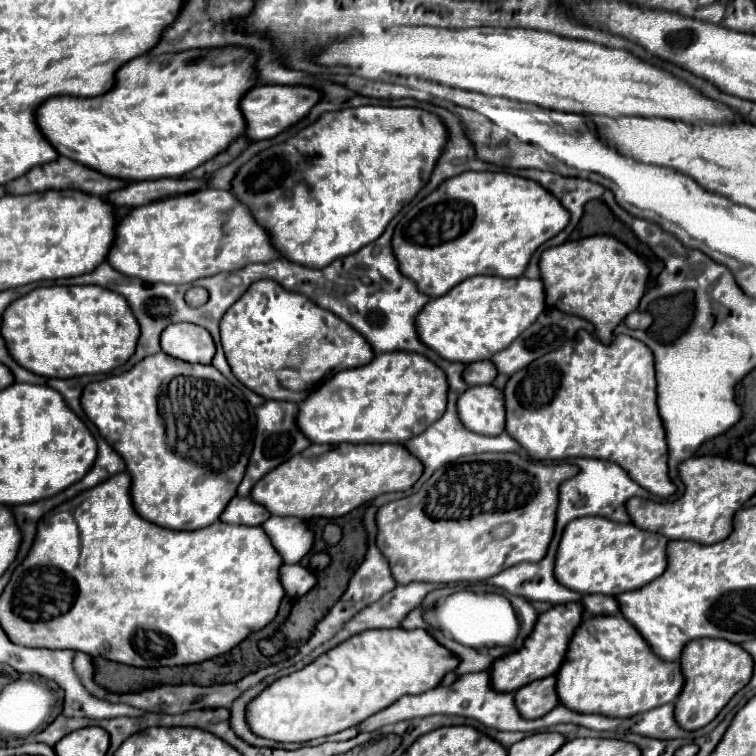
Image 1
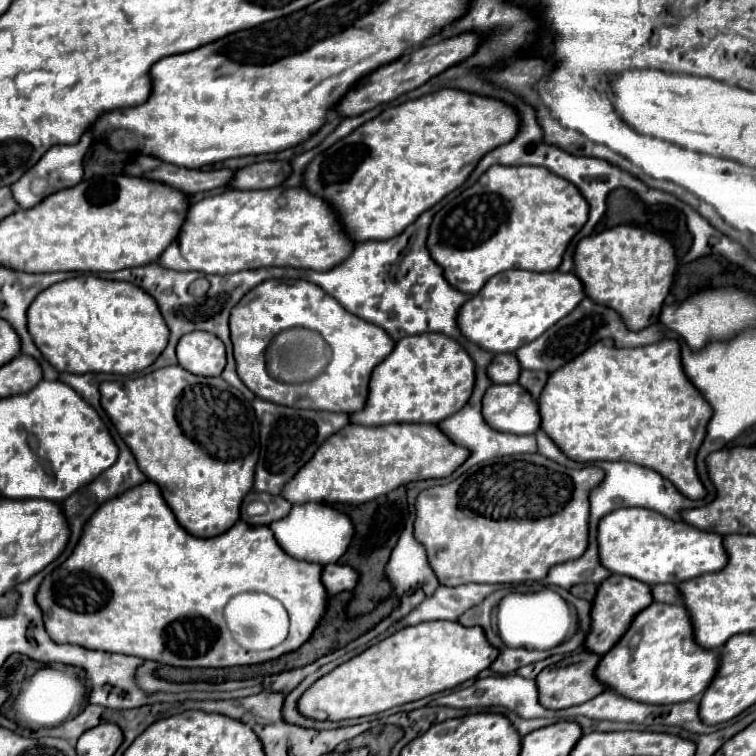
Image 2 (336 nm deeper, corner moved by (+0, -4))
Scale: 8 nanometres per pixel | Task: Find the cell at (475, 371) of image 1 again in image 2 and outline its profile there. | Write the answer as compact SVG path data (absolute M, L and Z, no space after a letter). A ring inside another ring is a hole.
M494 356L492 364L488 366L488 376L494 384L516 382L520 372L522 372L522 368L520 368L516 356Z

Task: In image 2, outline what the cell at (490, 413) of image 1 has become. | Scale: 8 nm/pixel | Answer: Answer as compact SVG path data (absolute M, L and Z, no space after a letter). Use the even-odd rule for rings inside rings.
M494 384L484 394L482 414L500 432L534 434L540 428L538 402L520 384Z

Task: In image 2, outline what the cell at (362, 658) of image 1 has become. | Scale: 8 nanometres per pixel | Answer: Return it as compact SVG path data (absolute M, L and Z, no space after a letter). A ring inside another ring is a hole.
M460 622L406 626L316 680L302 694L298 708L304 716L334 722L378 714L476 678L482 670L490 668L498 654L500 650L488 642L484 630L478 626L466 628Z

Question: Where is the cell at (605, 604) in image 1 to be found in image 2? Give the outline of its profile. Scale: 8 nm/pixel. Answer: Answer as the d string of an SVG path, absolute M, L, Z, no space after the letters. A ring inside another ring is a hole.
M674 584L652 586L652 596L656 602L666 602L666 604L680 604L682 602L682 596L678 596L678 586L674 586Z

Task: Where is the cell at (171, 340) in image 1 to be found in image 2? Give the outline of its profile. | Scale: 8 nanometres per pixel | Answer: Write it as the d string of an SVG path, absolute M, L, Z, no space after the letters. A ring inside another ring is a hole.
M190 332L180 338L178 362L198 376L220 376L226 366L226 346L210 332Z

